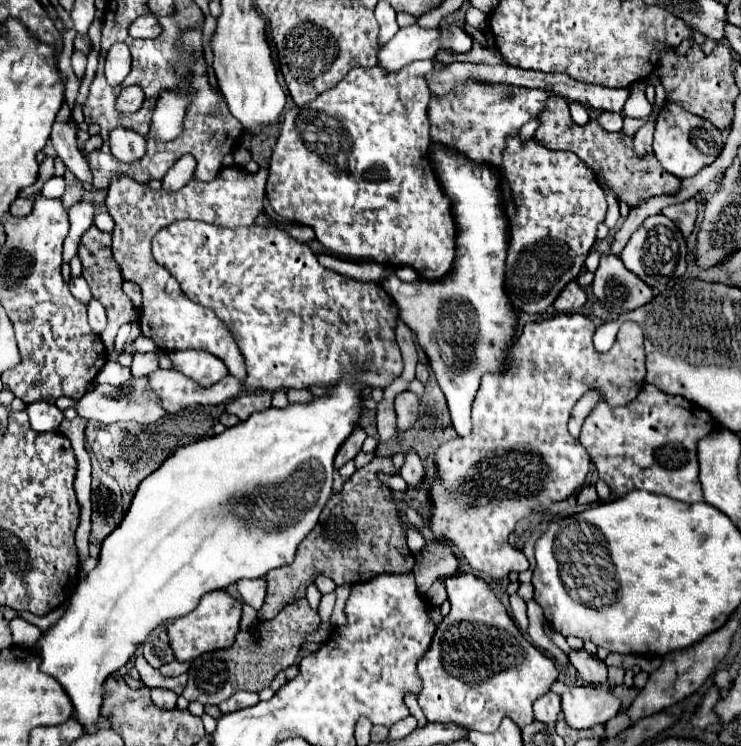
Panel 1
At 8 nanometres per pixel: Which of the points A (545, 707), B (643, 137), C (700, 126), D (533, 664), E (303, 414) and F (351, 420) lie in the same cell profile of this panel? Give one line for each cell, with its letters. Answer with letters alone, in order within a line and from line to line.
A
B
C
D
E F

